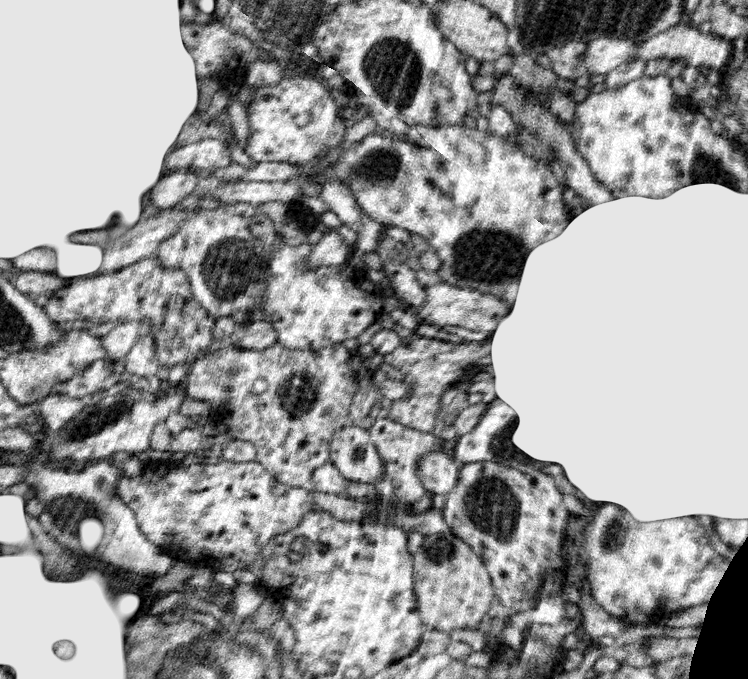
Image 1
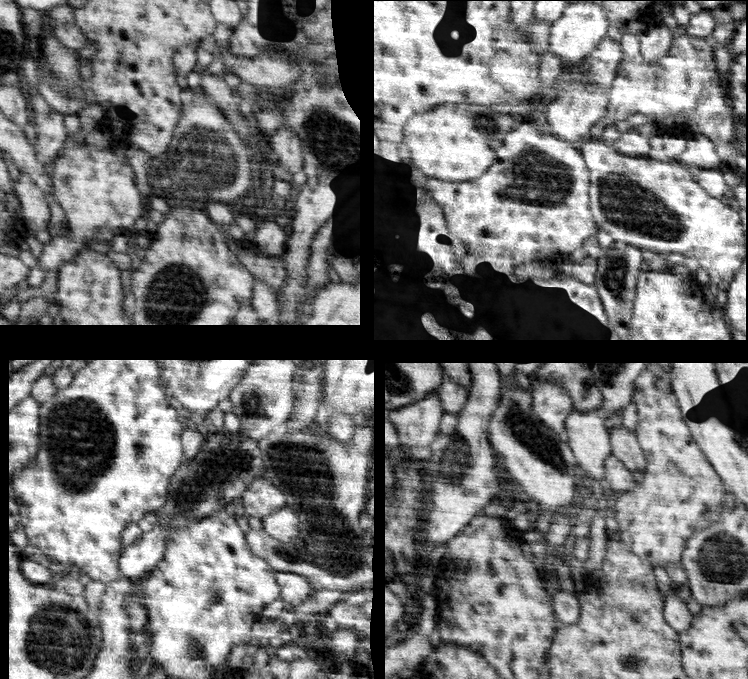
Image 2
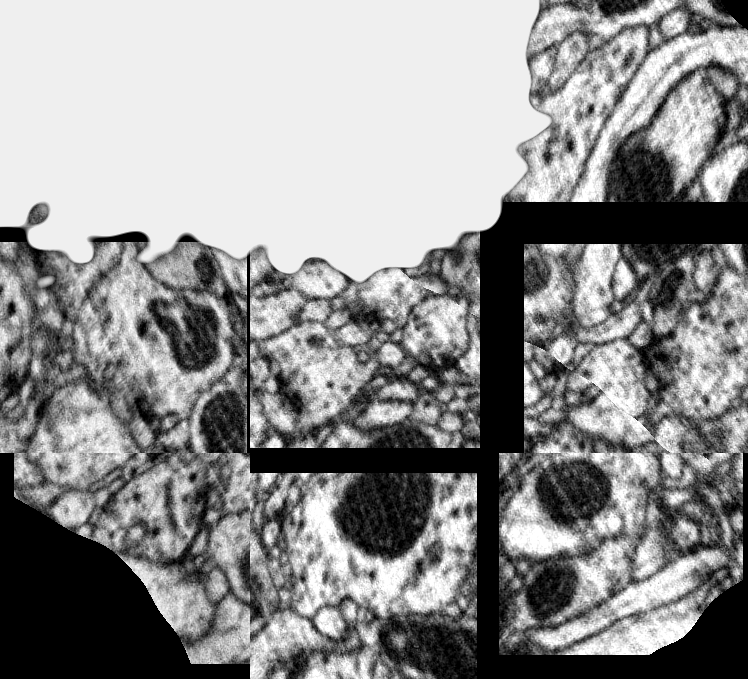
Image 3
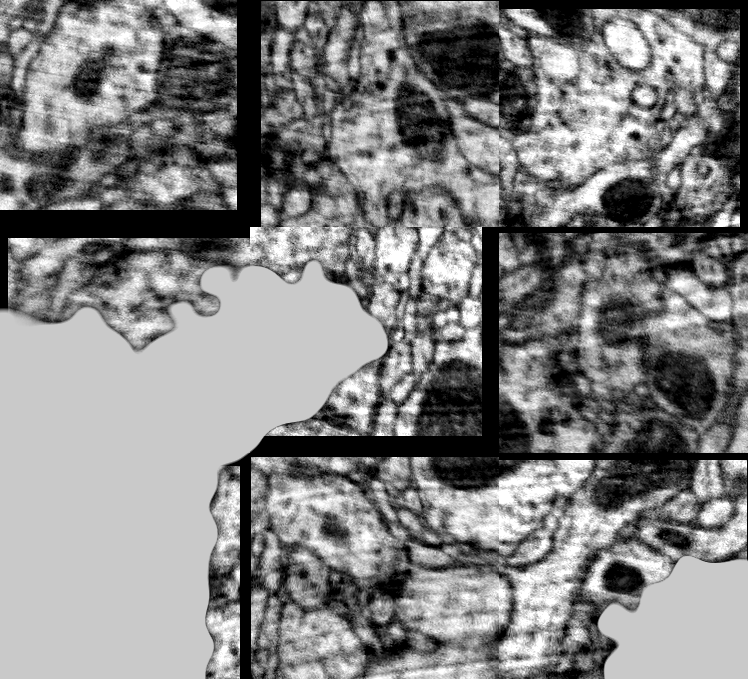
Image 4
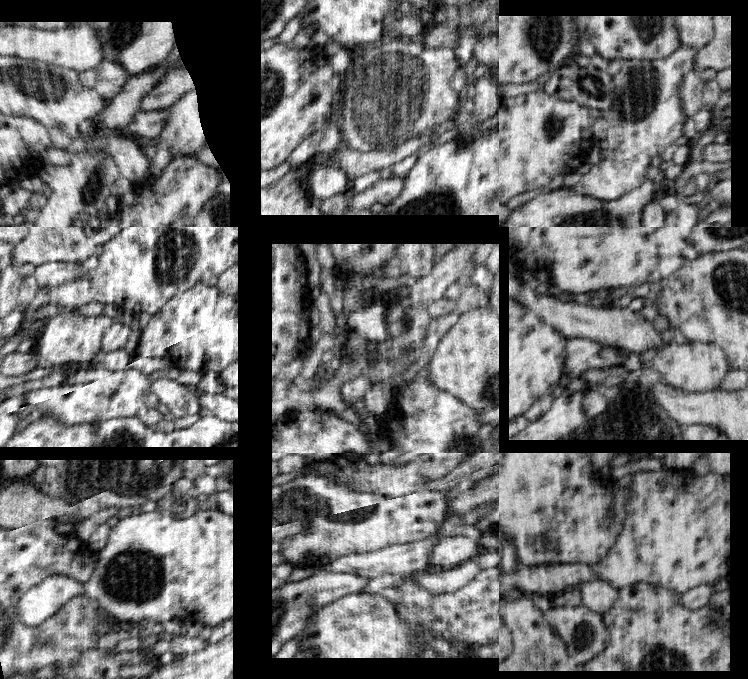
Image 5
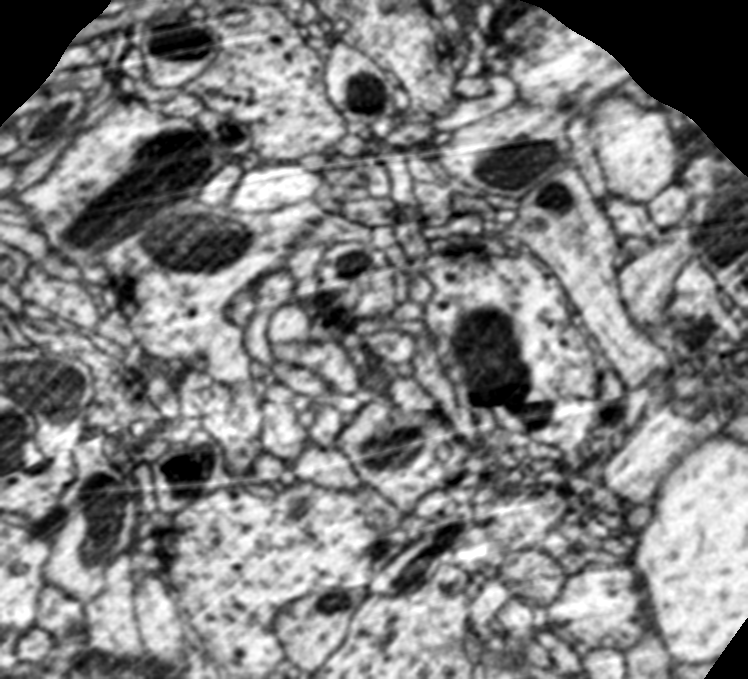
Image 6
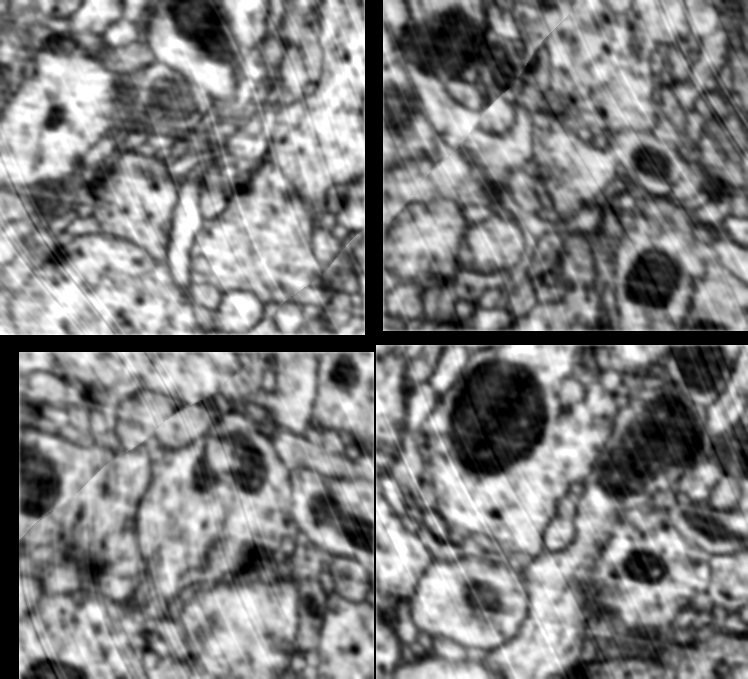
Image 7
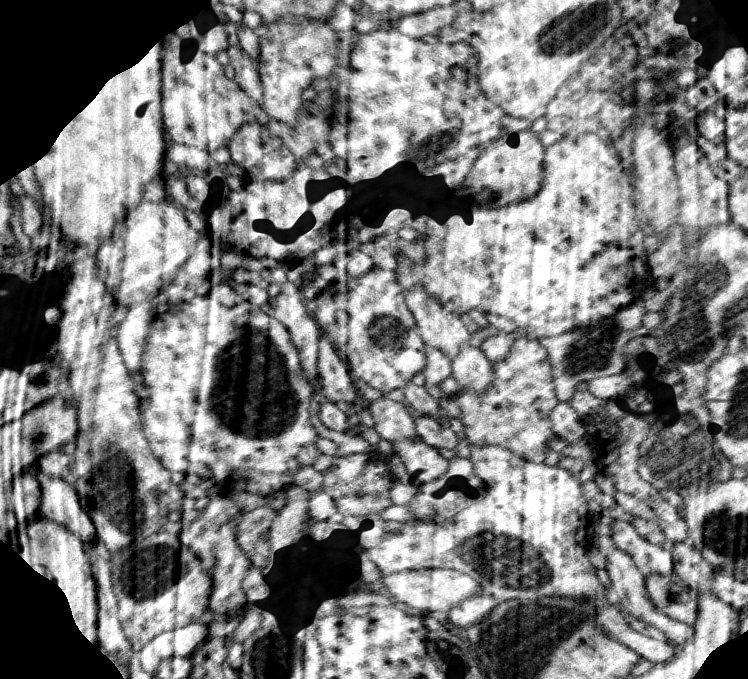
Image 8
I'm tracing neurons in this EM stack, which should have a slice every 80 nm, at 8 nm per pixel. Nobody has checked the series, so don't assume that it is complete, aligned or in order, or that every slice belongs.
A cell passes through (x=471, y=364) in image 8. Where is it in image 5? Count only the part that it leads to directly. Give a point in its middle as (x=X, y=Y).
(x=585, y=636)

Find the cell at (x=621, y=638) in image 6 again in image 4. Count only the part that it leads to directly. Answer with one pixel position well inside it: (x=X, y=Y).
(x=315, y=656)

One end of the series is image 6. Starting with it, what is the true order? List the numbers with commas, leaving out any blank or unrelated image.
6, 8, 4, 7, 3, 2, 1, 5

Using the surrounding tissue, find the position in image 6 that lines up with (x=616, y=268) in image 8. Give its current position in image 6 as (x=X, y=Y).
(x=184, y=555)

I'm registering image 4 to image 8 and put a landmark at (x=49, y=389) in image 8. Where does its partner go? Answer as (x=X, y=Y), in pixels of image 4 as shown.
(x=626, y=562)

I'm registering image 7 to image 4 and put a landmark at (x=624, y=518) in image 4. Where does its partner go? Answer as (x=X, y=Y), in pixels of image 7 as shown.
(x=642, y=500)

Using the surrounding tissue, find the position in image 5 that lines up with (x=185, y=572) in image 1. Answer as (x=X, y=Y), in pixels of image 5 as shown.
(x=698, y=457)

